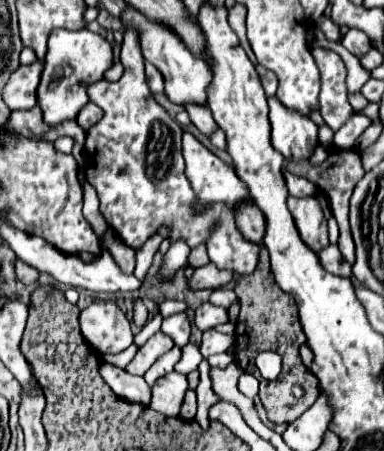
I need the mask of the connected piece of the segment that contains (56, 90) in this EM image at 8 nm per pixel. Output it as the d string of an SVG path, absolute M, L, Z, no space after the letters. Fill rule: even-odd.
M54 29L48 37L48 51L42 61L42 77L36 91L38 107L42 109L42 119L48 125L60 125L68 119L76 119L80 109L88 103L86 89L90 83L102 79L104 71L112 65L112 45L88 29L66 31Z

